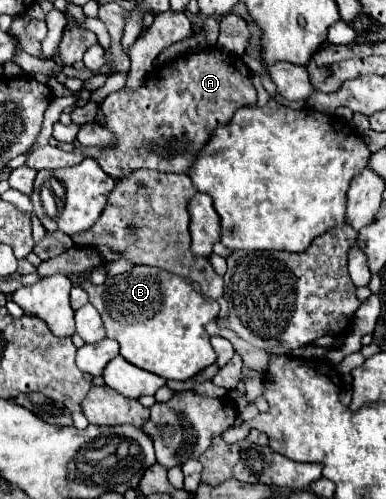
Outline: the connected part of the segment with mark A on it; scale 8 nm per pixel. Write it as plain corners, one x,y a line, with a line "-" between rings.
219,48
189,52
157,66
139,88
117,90
103,100
105,128
115,136
113,146
77,146
65,152
45,144
29,154
27,166
35,170
55,170
75,166
85,158
95,158
115,180
139,168
187,174
217,126
225,126
239,106
255,102
257,92
249,78
249,68
239,56
225,54

